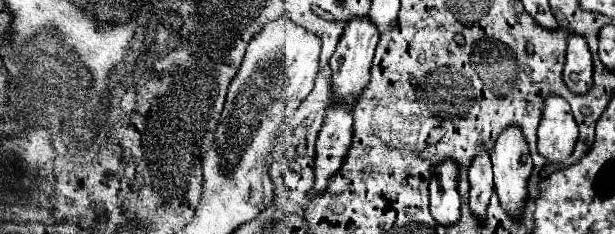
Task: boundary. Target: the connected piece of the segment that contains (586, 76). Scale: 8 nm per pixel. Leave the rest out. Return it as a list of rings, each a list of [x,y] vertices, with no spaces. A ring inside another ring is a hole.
[[[571,34],[567,42],[567,64],[563,78],[573,92],[587,92],[593,82],[593,60],[583,36]]]

